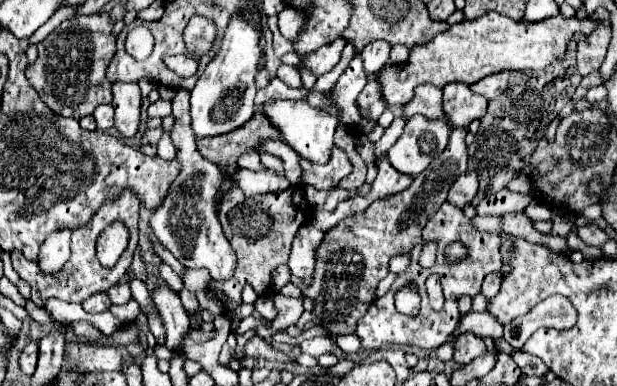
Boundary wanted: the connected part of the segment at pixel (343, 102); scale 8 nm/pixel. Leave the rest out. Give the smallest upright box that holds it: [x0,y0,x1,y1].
[329,56,367,126]

